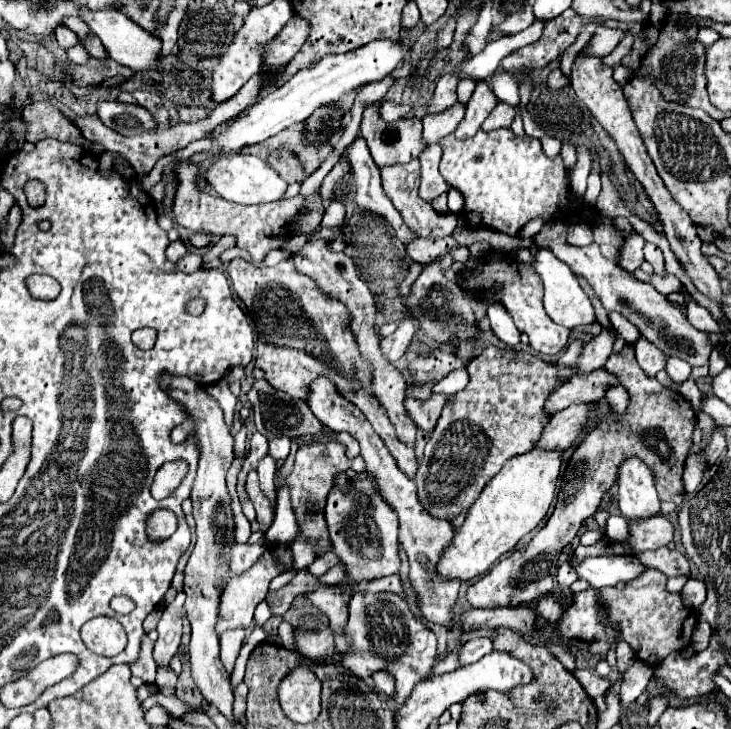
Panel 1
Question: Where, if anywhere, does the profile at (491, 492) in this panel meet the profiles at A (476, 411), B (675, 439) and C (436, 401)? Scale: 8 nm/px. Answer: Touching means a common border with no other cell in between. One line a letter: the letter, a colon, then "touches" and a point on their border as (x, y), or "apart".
A: touches (497, 473)
B: touches (493, 564)
C: apart

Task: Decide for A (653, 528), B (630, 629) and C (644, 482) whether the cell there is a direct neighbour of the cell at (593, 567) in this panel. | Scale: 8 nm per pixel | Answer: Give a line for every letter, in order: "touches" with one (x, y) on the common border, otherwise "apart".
A: touches (624, 554)
B: touches (601, 587)
C: apart

